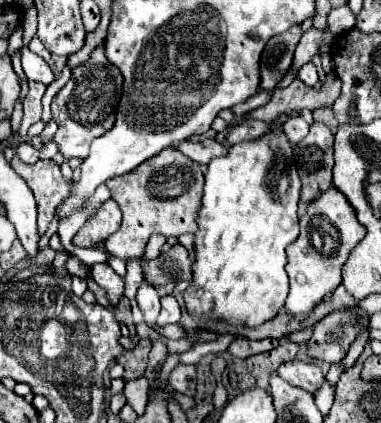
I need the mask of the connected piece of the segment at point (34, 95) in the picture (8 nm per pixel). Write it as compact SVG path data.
M30 80L30 92L28 96L23 100L23 116L22 126L20 126L20 134L26 136L26 130L40 120L40 114L42 114L42 96L44 96L44 90L46 86L42 82L32 82Z

